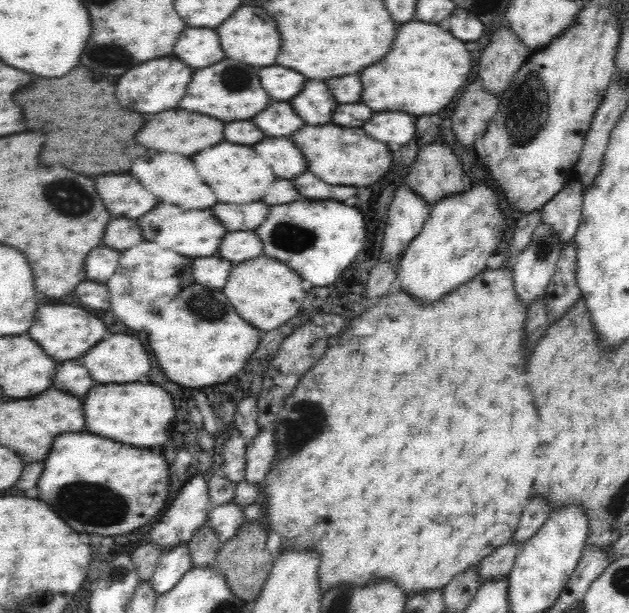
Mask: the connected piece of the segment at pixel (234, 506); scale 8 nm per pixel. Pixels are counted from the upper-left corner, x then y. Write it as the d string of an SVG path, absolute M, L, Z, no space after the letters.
M226 502L210 509L207 514L212 529L218 533L220 541L226 543L230 540L238 528L245 523L246 517L243 506L236 502Z

